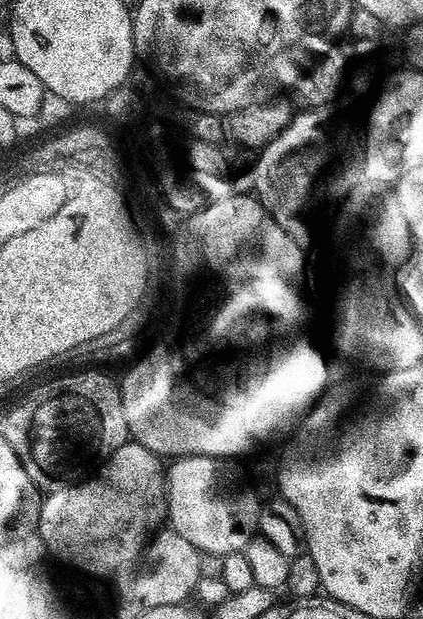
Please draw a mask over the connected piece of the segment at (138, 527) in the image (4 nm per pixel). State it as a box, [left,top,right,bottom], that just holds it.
[37,439,167,574]

